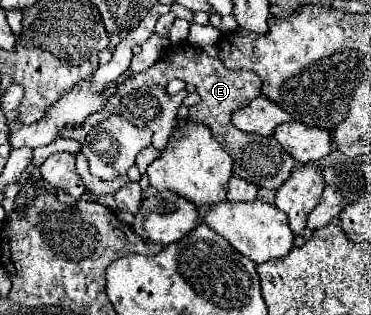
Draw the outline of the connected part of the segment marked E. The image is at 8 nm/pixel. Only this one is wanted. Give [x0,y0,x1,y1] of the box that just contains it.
[116,44,294,188]

